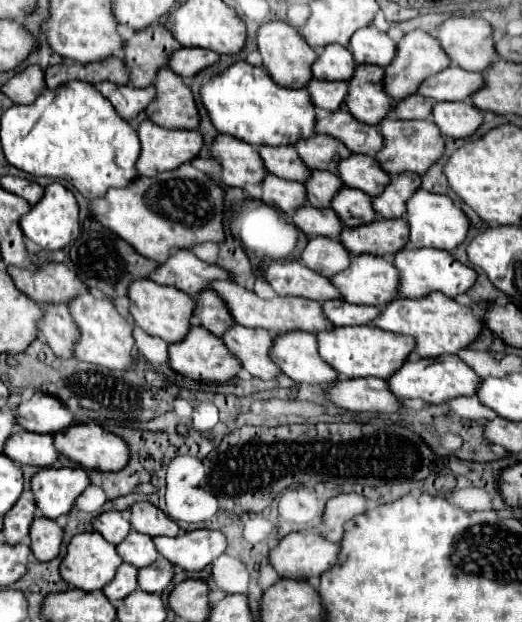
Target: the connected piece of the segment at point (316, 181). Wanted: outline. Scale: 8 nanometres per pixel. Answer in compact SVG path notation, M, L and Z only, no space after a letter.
M311 170L307 182L303 182L307 190L307 202L311 206L327 208L339 186L343 186L341 178L335 178L335 174L327 170Z

